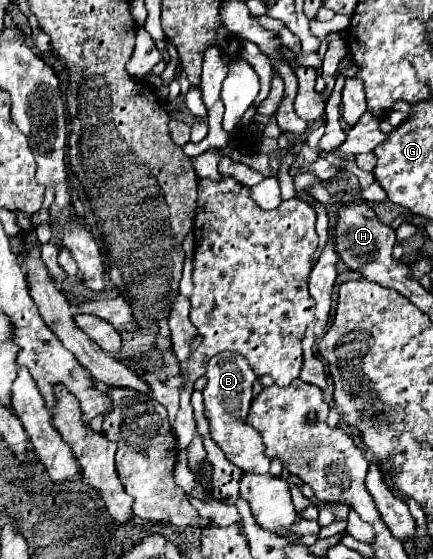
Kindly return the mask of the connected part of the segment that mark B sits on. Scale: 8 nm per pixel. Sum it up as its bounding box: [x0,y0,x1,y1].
[202,351,270,473]

